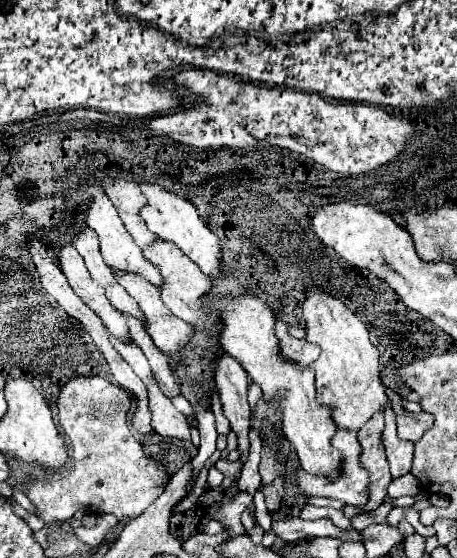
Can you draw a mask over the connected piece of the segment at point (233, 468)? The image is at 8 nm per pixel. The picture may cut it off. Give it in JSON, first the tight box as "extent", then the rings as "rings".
{"extent":[215,459,243,479],"rings":[[[219,459],[217,463],[215,463],[215,467],[225,475],[225,477],[231,477],[231,479],[235,479],[235,475],[241,471],[241,467],[243,467],[243,463],[241,463],[241,459],[239,461],[229,461],[229,459]]]}

